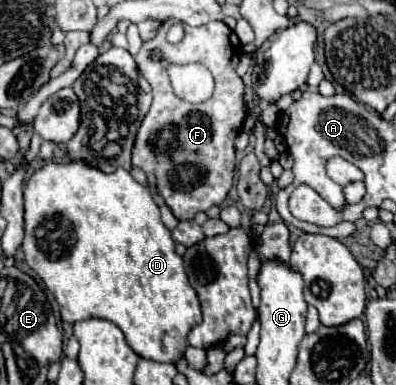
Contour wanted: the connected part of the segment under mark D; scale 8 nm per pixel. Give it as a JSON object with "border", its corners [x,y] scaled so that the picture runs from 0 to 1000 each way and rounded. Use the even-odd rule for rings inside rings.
{"border":[[[121,421],[106,442],[86,447],[61,488],[61,545],[66,545],[66,608],[61,608],[61,629],[56,629],[56,649],[66,665],[71,691],[111,727],[116,748],[141,769],[141,784],[152,790],[152,816],[157,831],[172,842],[202,836],[202,831],[222,831],[222,826],[258,826],[273,831],[283,842],[293,842],[308,862],[313,878],[323,888],[323,899],[369,935],[384,940],[414,940],[414,945],[444,945],[460,925],[465,909],[475,899],[470,878],[475,862],[485,857],[485,847],[505,842],[510,810],[505,810],[505,784],[500,769],[490,758],[490,748],[475,732],[475,717],[465,706],[465,681],[460,670],[439,655],[439,623],[429,613],[429,597],[409,582],[404,571],[404,545],[394,535],[394,525],[384,519],[384,504],[374,488],[364,488],[359,478],[348,478],[328,447],[318,447],[313,436],[298,436],[288,452],[263,452],[212,421],[167,421],[167,426],[136,426]]]}

